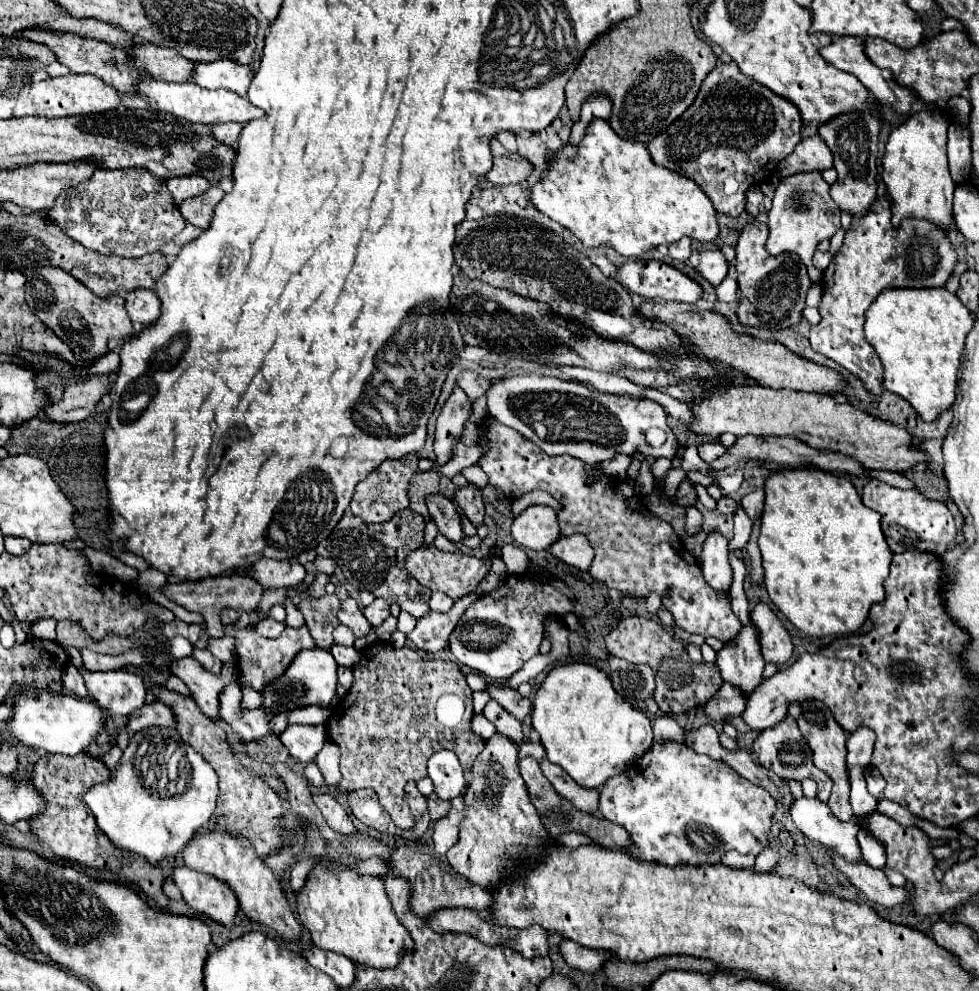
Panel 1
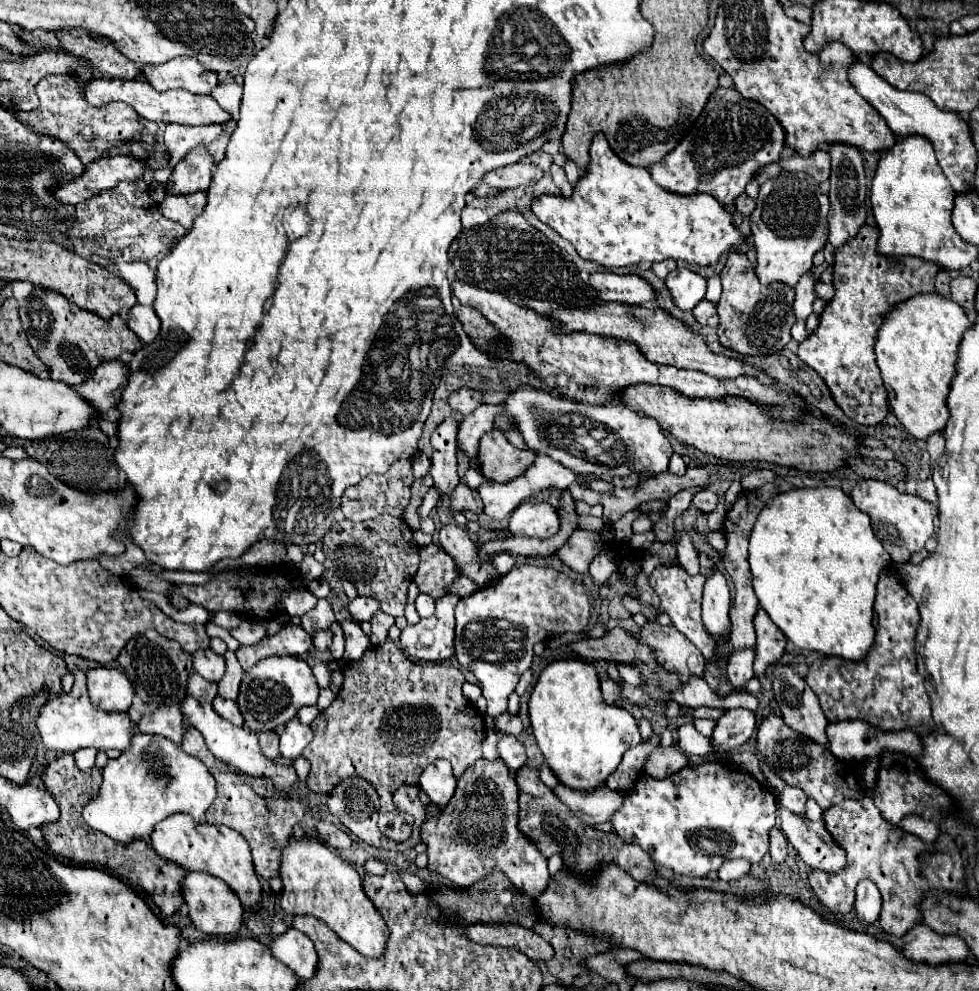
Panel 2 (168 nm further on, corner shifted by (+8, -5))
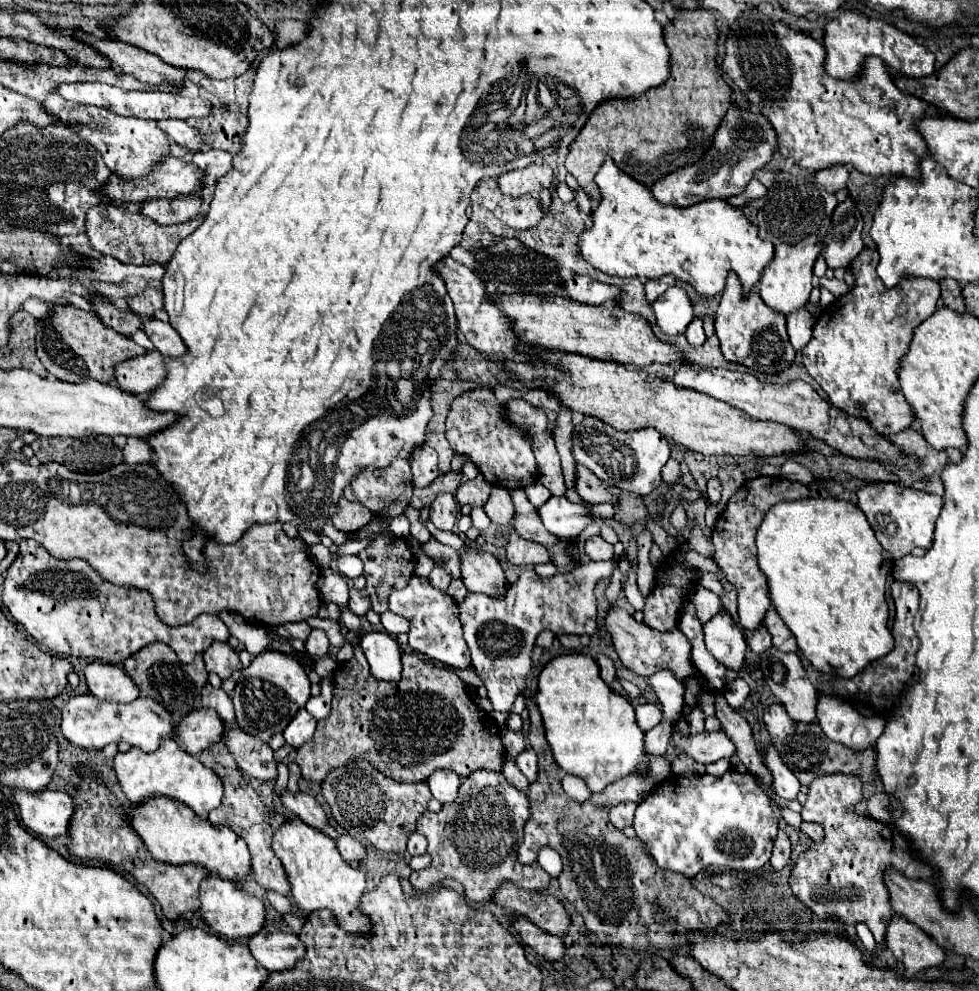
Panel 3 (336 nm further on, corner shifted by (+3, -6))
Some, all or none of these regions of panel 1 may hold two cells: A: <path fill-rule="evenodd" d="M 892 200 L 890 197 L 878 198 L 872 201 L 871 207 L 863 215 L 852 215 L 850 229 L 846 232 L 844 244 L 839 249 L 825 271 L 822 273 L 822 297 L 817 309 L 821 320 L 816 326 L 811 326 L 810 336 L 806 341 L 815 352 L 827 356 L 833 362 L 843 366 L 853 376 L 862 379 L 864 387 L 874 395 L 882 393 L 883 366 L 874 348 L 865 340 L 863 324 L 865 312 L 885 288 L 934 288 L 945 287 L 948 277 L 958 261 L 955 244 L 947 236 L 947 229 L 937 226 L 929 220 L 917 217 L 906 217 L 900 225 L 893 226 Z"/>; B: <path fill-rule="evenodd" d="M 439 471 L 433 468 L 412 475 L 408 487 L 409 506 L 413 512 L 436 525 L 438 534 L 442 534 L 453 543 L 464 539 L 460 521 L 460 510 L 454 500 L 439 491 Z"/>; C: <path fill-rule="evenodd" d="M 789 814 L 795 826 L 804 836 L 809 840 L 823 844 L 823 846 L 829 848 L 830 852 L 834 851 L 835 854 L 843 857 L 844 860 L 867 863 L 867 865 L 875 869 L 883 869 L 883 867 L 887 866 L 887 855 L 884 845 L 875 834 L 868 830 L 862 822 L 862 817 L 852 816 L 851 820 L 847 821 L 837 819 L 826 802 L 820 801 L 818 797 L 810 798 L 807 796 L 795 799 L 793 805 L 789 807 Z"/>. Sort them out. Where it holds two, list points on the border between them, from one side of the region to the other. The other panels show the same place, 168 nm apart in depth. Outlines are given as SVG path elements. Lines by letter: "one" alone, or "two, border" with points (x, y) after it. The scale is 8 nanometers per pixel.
A: one
B: two, border (438, 491), (429, 494), (424, 499), (429, 520)
C: two, border (862, 822), (858, 830), (857, 842), (865, 862)

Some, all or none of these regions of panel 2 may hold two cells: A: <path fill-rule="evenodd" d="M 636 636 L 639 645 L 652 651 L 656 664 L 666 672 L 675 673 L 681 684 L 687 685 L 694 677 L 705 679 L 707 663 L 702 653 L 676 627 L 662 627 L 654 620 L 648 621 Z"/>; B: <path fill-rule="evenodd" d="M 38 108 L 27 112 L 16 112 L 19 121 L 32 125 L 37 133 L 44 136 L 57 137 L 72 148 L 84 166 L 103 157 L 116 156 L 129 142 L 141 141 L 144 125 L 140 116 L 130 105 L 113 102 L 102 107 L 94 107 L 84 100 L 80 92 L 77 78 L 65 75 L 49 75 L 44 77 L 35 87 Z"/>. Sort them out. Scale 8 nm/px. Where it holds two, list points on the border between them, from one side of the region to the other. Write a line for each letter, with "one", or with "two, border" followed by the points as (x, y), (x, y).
A: one
B: one

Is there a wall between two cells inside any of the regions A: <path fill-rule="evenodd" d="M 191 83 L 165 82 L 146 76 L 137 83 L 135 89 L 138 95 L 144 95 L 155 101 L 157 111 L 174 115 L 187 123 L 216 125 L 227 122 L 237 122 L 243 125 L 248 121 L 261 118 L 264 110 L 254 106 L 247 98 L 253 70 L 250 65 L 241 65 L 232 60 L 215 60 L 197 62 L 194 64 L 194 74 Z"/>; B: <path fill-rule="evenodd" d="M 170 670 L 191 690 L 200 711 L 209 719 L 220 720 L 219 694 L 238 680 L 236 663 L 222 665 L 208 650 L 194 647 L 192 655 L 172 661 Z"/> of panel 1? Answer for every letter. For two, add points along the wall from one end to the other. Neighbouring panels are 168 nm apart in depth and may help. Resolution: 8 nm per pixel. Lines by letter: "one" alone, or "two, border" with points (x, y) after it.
A: two, border (192, 82), (208, 89), (222, 87), (246, 97)
B: two, border (192, 655), (207, 671), (216, 675), (221, 672), (223, 665)

